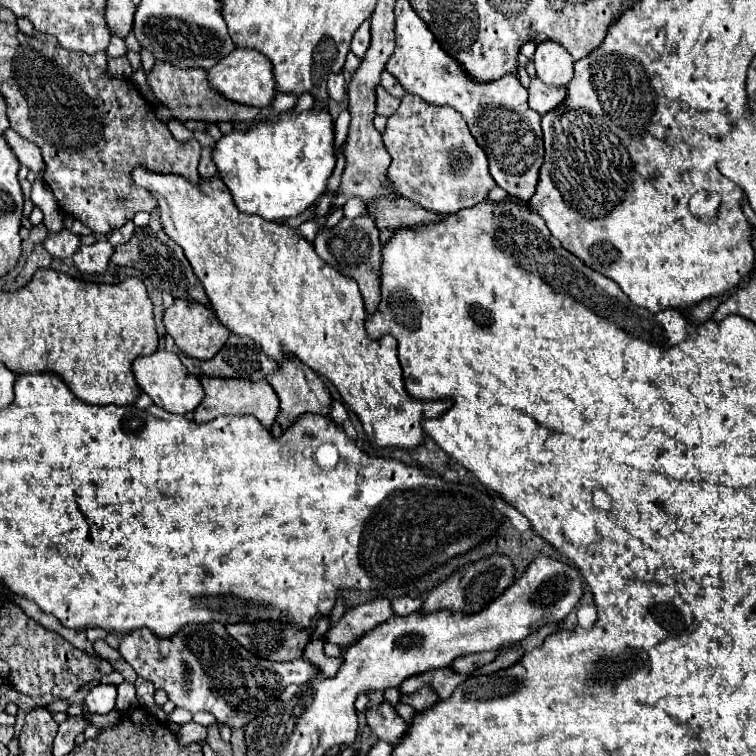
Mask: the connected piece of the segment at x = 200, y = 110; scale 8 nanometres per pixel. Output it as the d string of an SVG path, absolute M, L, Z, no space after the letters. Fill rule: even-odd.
M156 62L154 70L146 76L146 82L156 98L156 102L162 102L164 106L170 108L170 112L176 116L176 120L186 122L186 120L202 120L202 122L244 122L244 120L254 120L260 114L260 108L244 106L230 102L222 98L216 90L210 88L206 72L202 68L176 68L166 62Z

